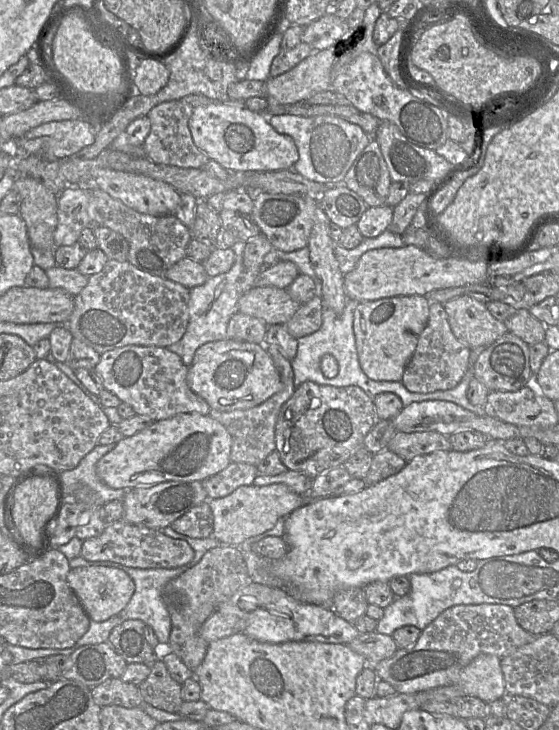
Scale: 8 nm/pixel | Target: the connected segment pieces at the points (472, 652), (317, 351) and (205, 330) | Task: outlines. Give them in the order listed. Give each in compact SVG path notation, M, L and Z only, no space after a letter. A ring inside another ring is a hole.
M458 604L445 609L426 628L417 642L402 648L374 666L378 677L394 686L398 693L417 693L441 686L457 685L461 670L480 654L491 654L499 658L535 640L537 636L524 630L517 622L514 608L505 604Z
M348 299L347 304L341 314L335 313L331 308L324 306L322 310L322 325L316 332L304 336L298 340L297 354L292 360L292 368L294 371L294 383L298 387L300 384L306 381L312 381L319 385L331 385L335 387L346 387L346 386L358 386L364 390L369 396L375 397L376 395L384 392L391 392L396 394L402 401L403 406L407 406L413 402L420 402L426 400L443 400L453 402L466 410L469 410L477 415L485 415L483 407L474 406L467 399L466 392L469 387L471 379L474 377L474 363L476 362L479 354L483 349L471 350L469 358L469 367L465 375L452 389L448 390L437 390L429 393L417 393L409 391L402 383L402 381L375 381L370 379L362 370L357 349L355 334L353 330L354 322L354 310L357 305L357 301ZM331 354L338 362L339 371L337 376L333 378L326 377L320 367L320 361L323 355Z
M237 240L231 247L235 254L235 262L228 272L209 277L204 284L190 289L189 322L187 329L177 343L167 347L170 351L177 354L187 367L192 364L195 352L199 347L208 342L227 338L229 321L238 312L238 302L243 296L240 291L240 275L243 271L245 245L245 241Z

